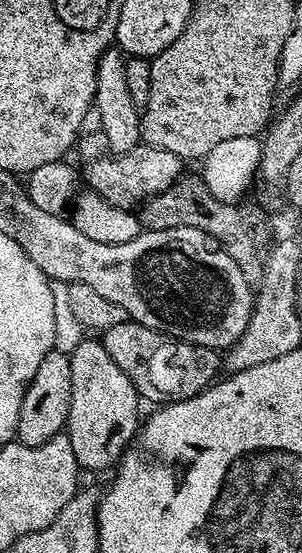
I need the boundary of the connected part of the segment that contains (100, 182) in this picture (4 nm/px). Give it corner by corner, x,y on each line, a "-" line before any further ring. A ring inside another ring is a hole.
140,143
123,155
105,156
86,164
83,177
92,192
111,205
127,210
138,208
145,200
165,191
183,173
183,161
177,155
157,146

